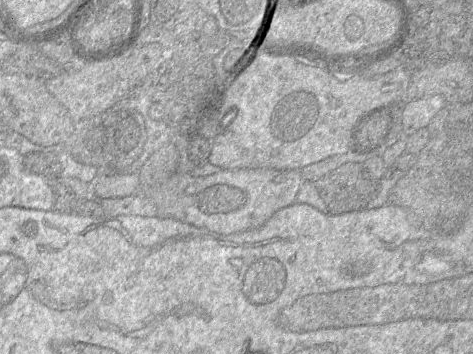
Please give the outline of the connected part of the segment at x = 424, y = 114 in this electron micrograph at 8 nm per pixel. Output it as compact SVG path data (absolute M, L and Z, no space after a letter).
M440 95L413 99L404 103L401 115L403 136L409 136L427 127L434 115L446 106L447 102Z

